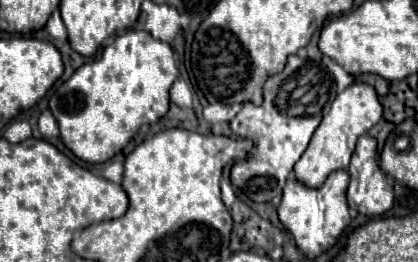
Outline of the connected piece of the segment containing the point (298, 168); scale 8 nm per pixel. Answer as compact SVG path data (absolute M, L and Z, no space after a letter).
M362 82L348 86L344 92L340 92L336 96L330 112L322 118L320 126L312 134L312 140L310 140L306 152L296 162L296 166L294 166L296 180L302 182L304 186L320 188L332 172L346 170L358 136L366 134L380 118L382 118L382 104L380 104L374 88L370 88L368 84L362 84Z

